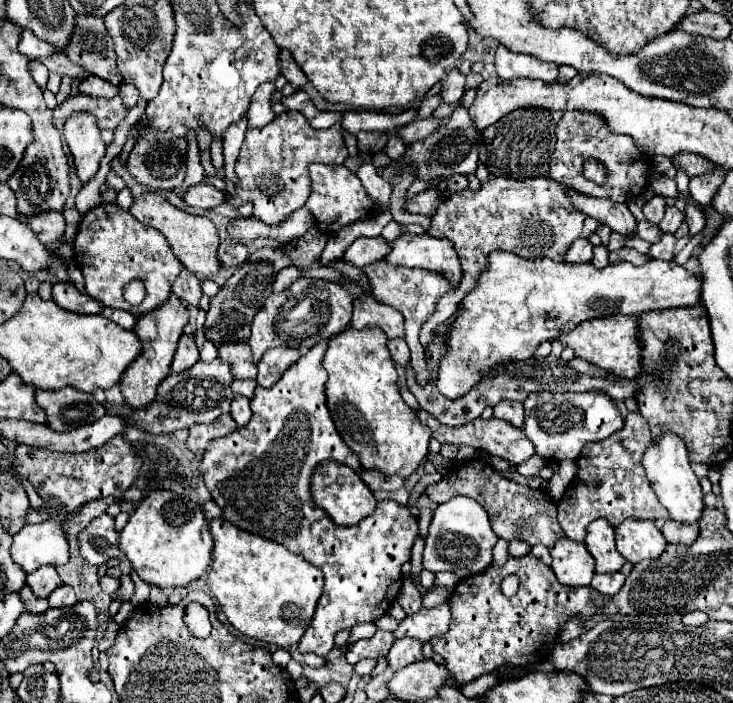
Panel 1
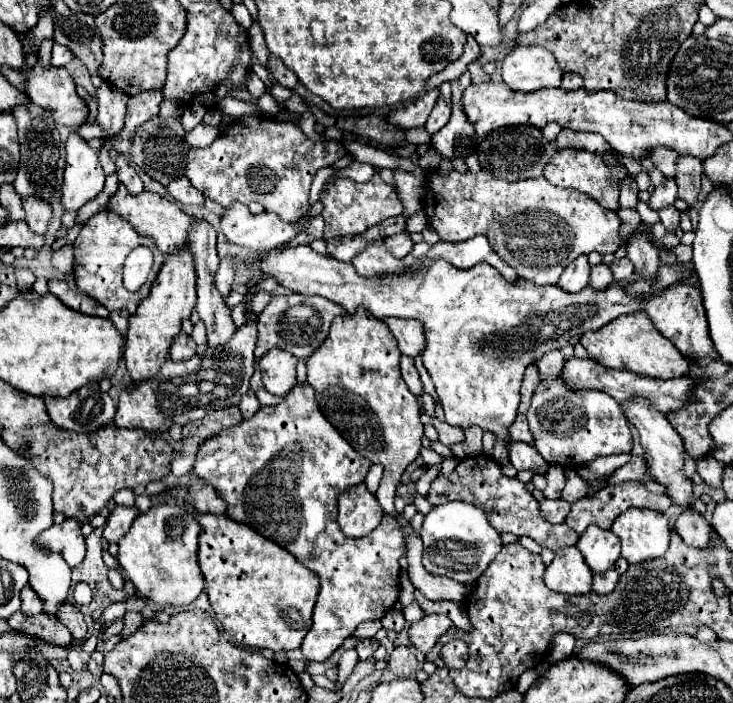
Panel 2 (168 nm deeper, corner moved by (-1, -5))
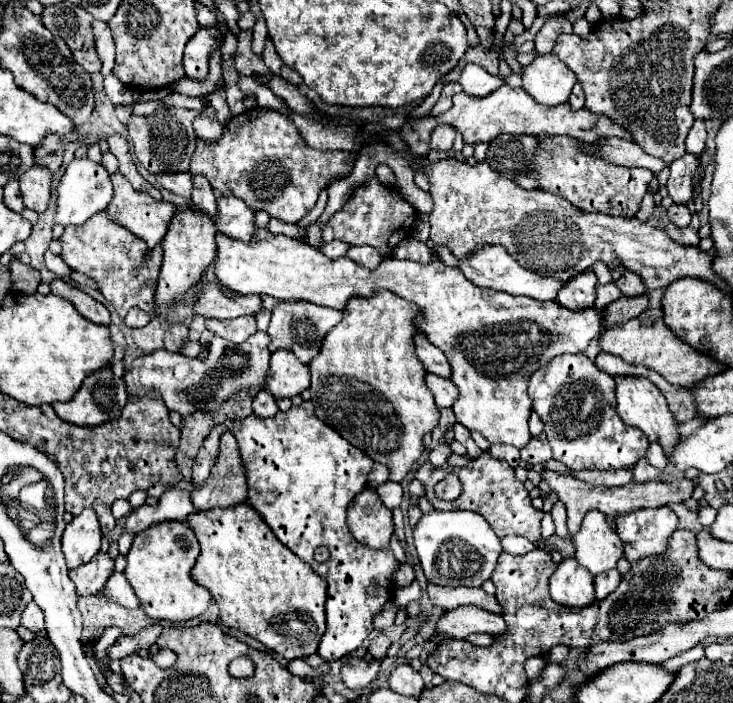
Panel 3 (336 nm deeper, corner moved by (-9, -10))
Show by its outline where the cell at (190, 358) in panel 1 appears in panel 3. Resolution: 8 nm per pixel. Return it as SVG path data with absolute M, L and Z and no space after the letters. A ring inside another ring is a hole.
M172 324L164 338L164 348L168 352L178 352L188 342L188 328L184 324Z

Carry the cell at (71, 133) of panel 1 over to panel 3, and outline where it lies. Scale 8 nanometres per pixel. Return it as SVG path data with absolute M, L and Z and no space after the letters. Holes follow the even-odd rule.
M88 156L74 158L64 172L56 194L58 194L56 222L62 226L70 226L70 224L76 226L76 224L84 224L90 216L94 216L96 212L100 212L108 206L108 202L112 198L112 182L110 182L108 170L102 164L92 162Z

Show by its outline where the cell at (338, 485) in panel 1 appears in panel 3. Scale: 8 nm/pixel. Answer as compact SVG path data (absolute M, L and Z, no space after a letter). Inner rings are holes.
M370 488L360 492L348 508L348 528L352 536L368 548L388 548L394 532L392 512Z

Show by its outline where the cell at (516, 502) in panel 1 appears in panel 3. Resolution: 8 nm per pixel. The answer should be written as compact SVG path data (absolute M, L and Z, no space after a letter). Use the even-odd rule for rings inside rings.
M484 452L482 456L478 456L476 460L472 460L468 466L464 468L456 468L452 470L462 484L462 494L460 498L446 502L436 498L434 494L434 486L438 482L438 478L442 478L446 472L442 468L432 466L430 462L422 464L416 472L416 478L426 486L426 496L430 500L430 504L436 510L474 510L478 514L482 514L488 524L494 528L498 538L504 538L508 534L516 534L516 536L524 536L530 542L538 542L542 538L540 534L540 520L542 520L542 510L536 510L532 506L532 500L528 496L528 490L524 488L524 484L514 476L514 468L508 466L506 462L500 462L496 458L492 458L488 452Z

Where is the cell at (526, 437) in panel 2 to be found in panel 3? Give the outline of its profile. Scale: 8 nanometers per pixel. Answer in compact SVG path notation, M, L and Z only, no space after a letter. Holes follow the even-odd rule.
M544 432L540 436L536 436L536 438L530 438L530 442L520 450L520 456L528 464L542 464L542 462L550 460L552 450L550 450L550 444L548 444Z

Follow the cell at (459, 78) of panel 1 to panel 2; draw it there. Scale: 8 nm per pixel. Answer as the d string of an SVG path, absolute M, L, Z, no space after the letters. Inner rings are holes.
M438 99L438 103L434 105L434 109L432 109L432 113L424 125L426 133L432 137L436 131L440 131L448 123L448 119L450 119L450 107L442 99Z

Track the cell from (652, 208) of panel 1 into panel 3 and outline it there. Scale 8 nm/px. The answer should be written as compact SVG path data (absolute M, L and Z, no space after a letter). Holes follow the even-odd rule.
M688 152L670 164L670 178L666 186L674 204L686 204L692 198L692 174L696 164L696 158Z

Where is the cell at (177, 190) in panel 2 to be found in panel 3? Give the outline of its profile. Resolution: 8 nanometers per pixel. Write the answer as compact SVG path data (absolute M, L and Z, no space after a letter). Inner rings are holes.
M180 172L180 174L168 174L168 176L156 176L158 184L162 188L166 188L172 194L178 194L186 200L190 200L192 194L192 176L188 172Z

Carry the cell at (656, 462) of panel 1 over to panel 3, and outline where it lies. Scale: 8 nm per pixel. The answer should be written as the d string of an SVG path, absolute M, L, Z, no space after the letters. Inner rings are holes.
M614 378L616 380L616 412L626 426L636 426L642 430L650 442L658 442L664 450L664 456L670 458L676 444L680 442L680 424L668 408L664 394L648 378Z

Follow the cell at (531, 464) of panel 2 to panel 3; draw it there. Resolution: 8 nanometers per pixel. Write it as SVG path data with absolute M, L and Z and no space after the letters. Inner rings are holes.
M542 470L540 472L542 480L548 482L548 486L558 494L558 498L566 504L566 510L568 510L568 538L560 538L560 536L552 536L548 542L540 540L536 544L536 548L540 550L546 550L546 552L560 552L562 558L570 558L574 556L574 542L572 542L572 536L576 534L576 530L580 530L580 524L582 524L582 518L586 512L590 510L600 510L604 514L624 514L624 512L632 512L632 510L638 510L638 508L658 508L658 506L664 506L664 504L672 504L672 502L684 502L686 498L690 498L692 494L692 488L694 488L694 482L688 480L688 478L680 478L676 482L670 482L670 484L664 484L664 482L630 482L626 486L616 486L616 488L606 488L606 486L592 486L592 484L586 484L586 482L580 482L576 480L574 476L562 476L558 472L552 472L552 470Z

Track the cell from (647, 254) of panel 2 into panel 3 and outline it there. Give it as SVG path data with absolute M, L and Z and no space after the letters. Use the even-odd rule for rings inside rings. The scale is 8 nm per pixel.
M648 292L642 296L622 296L616 302L612 302L606 312L608 312L608 326L616 324L616 322L626 322L634 316L638 316L640 312L644 312L648 308Z

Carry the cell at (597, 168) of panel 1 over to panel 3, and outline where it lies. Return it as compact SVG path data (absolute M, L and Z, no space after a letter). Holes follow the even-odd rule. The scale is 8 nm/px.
M548 136L540 138L540 152L536 154L534 174L540 178L540 188L552 194L560 194L584 212L602 212L612 216L632 218L648 190L652 172L646 168L626 168L584 150L586 146L570 136Z

